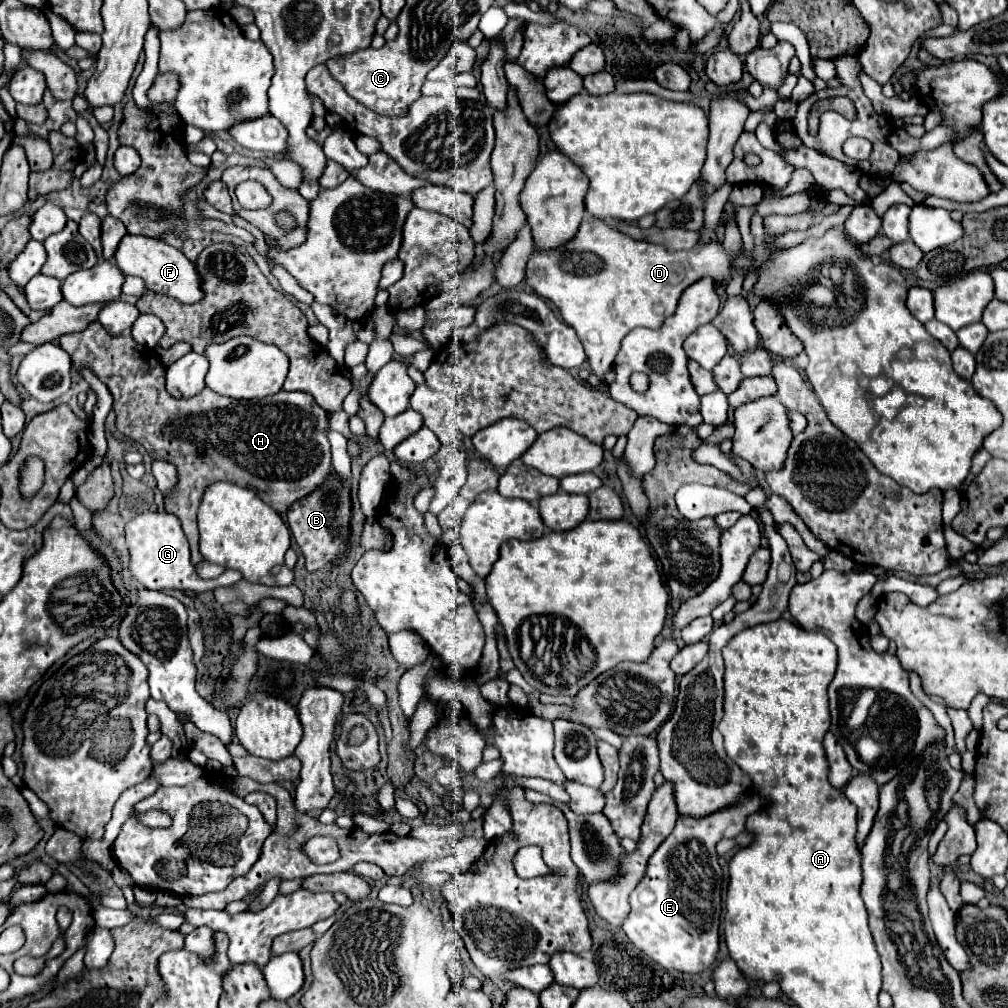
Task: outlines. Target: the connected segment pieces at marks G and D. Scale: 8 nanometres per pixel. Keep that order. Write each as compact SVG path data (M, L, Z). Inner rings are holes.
M144 512L126 524L126 542L130 550L132 574L150 590L196 590L206 592L219 586L231 586L242 580L237 570L226 569L216 579L204 580L196 574L190 562L190 544L174 514Z
M602 220L582 222L576 236L564 246L554 250L534 248L526 262L526 284L538 296L548 298L560 310L564 322L576 330L588 364L600 380L612 368L622 338L638 326L662 326L674 314L680 294L704 276L730 278L730 260L722 244L670 252L664 246L634 240Z

